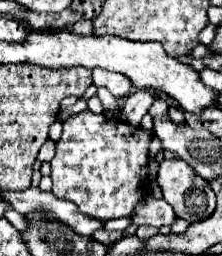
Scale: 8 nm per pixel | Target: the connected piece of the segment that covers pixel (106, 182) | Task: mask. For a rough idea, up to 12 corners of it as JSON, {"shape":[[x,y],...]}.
{"shape":[[69,116],[53,194],[101,222],[149,190],[151,130]]}

